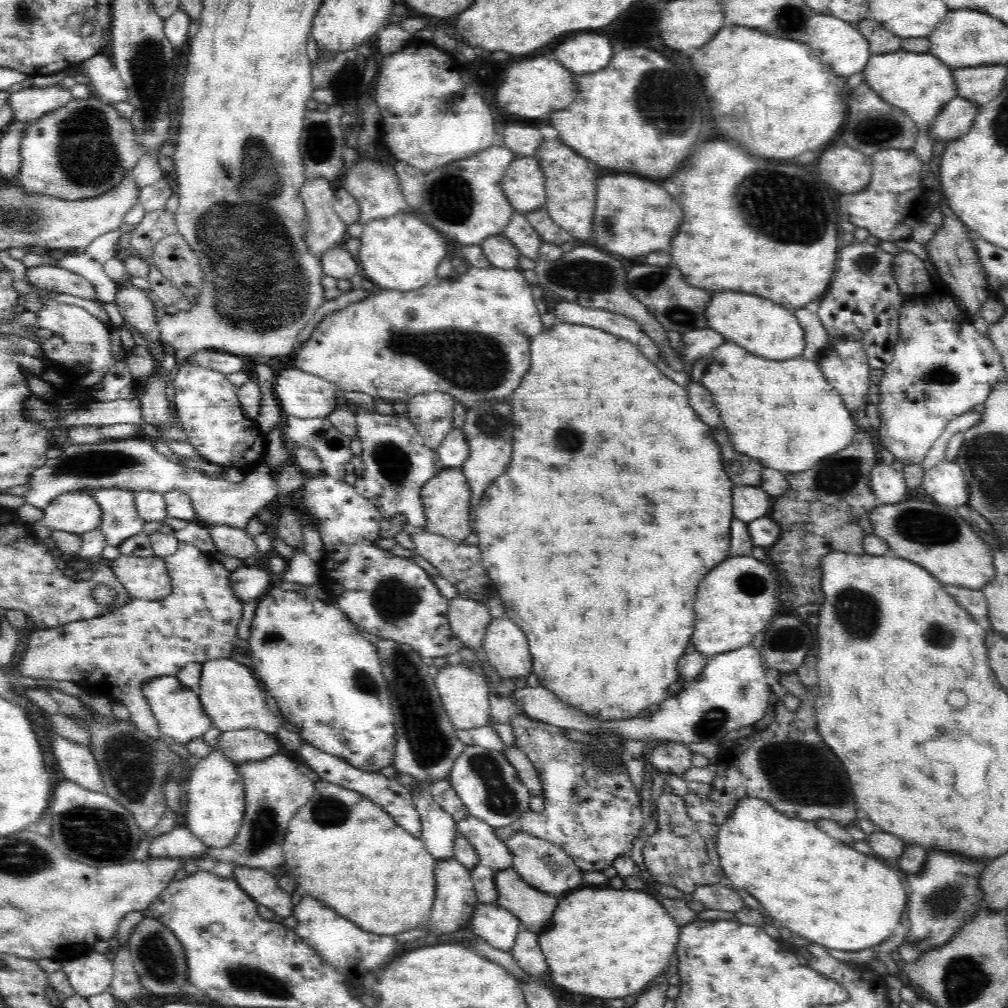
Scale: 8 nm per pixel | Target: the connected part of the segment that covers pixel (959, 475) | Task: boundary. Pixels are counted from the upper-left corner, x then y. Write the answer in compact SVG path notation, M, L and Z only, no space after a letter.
M954 460L940 462L935 468L926 470L923 476L922 488L926 490L934 502L946 506L962 506L968 500L969 488L964 478L964 473L960 469L960 465Z

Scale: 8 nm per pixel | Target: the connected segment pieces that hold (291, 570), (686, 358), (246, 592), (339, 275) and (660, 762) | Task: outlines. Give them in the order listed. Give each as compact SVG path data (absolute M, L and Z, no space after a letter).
M294 549L293 556L289 559L288 567L280 574L274 584L294 582L302 585L313 585L318 582L319 565L314 562L304 549Z
M710 327L708 330L689 330L683 334L684 348L683 353L678 354L679 358L689 366L698 359L708 358L708 354L724 341L724 337Z
M245 565L231 571L232 591L242 602L260 599L273 585L273 575L260 566Z
M336 246L324 252L321 258L323 273L340 280L357 280L361 277L359 261L354 260L352 255L343 247Z
M669 741L665 745L658 745L649 754L649 760L655 770L663 774L672 773L683 775L692 767L693 752L688 749L686 743Z

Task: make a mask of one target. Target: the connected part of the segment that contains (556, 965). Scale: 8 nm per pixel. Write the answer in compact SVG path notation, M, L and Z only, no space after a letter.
M584 885L560 899L552 919L538 936L550 976L556 984L571 992L610 1000L640 993L658 974L666 972L670 956L678 945L680 931L678 922L667 913L664 904L651 894L638 890L615 890L607 885Z

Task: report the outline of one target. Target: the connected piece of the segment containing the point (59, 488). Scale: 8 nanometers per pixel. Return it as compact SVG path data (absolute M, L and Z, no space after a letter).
M141 436L82 445L74 445L66 440L61 449L60 456L48 459L46 464L38 468L30 478L28 492L23 495L26 504L43 509L56 496L64 492L74 492L74 490L121 488L165 493L178 489L184 491L192 499L197 522L205 526L225 524L246 530L248 521L257 515L262 506L280 499L288 492L298 490L308 479L296 465L284 465L282 470L273 475L264 463L245 473L243 480L239 483L210 478L204 472L186 468L186 466L181 467L171 462Z

